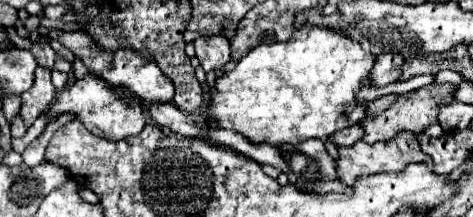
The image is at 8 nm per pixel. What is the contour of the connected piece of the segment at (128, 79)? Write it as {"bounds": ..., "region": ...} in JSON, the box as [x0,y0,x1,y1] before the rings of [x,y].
{"bounds":[48,30,174,102],"region":[[[48,30],[48,36],[58,40],[62,46],[66,46],[68,50],[72,50],[72,54],[84,62],[84,66],[98,78],[114,84],[114,86],[124,86],[128,88],[134,96],[138,96],[142,102],[170,102],[174,96],[174,86],[172,80],[154,64],[150,62],[146,56],[142,56],[136,50],[116,50],[114,54],[106,54],[102,52],[96,42],[92,42],[92,38],[86,32],[62,32],[62,30]]]}

